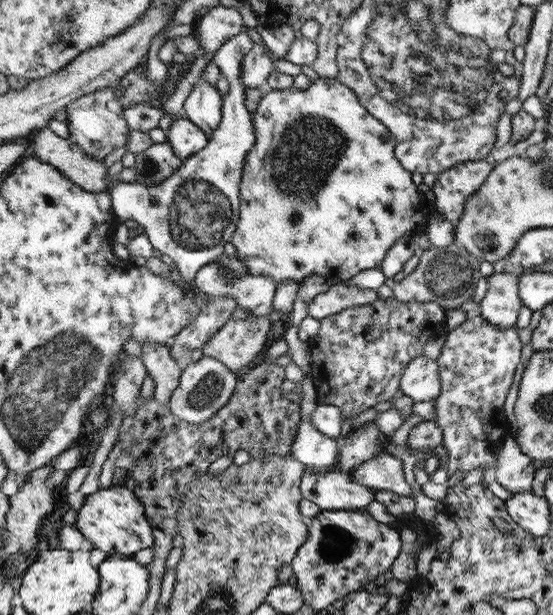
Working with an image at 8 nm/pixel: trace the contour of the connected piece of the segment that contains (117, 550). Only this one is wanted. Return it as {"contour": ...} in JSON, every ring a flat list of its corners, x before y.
{"contour":[[125,487,100,489,87,495,84,505,78,510,74,526,93,544,108,556,121,554,134,556,141,549,153,547,156,542,155,529,149,523,144,505,135,497,136,493]]}

